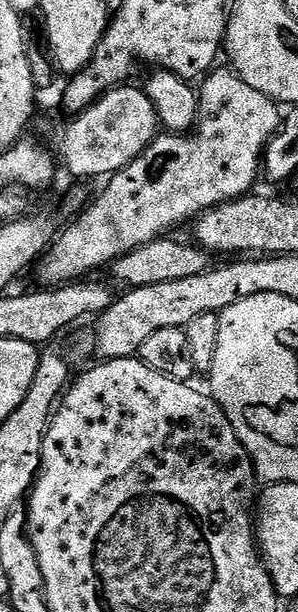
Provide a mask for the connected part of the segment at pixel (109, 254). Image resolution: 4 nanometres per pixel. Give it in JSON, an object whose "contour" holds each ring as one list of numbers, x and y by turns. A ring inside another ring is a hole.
{"contour":[[215,69,210,72,202,80,203,88,198,88,197,94,199,96,199,121,193,128,193,133,163,133,160,134,154,141,152,141,145,149,145,153,141,153,139,159,133,160,133,162,120,171,116,171,114,175,110,176,106,180,107,188,99,195,99,200,92,202,87,210,84,210,82,214,78,216,79,219,76,223,71,224,63,231,60,230,56,234,48,252,43,256,41,262,38,264,37,272,39,271,40,284,43,285,66,285,79,280,87,275,90,271,95,271,98,267,106,268,108,265,120,259,125,253,129,253,133,249,137,249,141,245,145,245,149,241,154,239,162,239,171,231,174,227,179,227,182,223,190,224,192,221,199,218,204,211,213,209,214,207,220,207,222,203,228,203,231,199,239,199,241,196,248,194,252,190,251,187,255,183,255,178,260,178,261,164,263,162,263,153,267,150,267,143,272,139,279,131,279,124,281,122,281,111,277,106,275,100,265,97,265,93,257,93,257,89,253,89,253,85,245,85,245,81,241,76,236,75,234,70,226,69,227,71,219,71]]}

